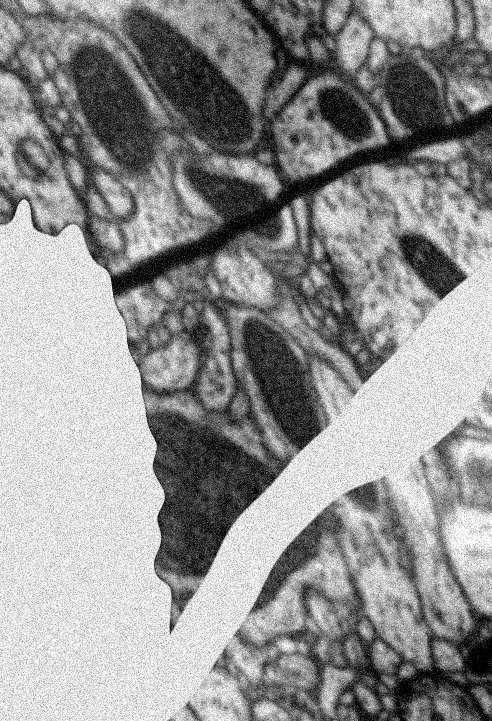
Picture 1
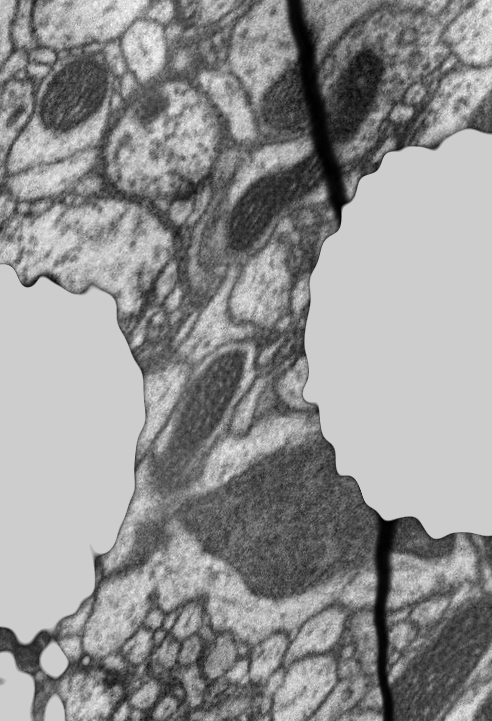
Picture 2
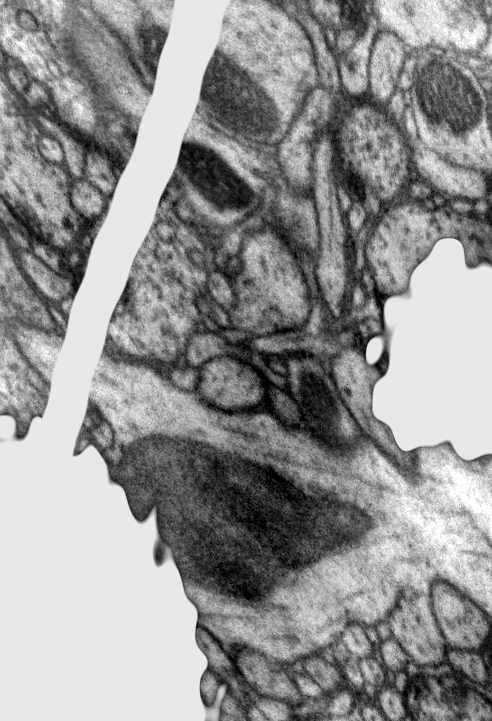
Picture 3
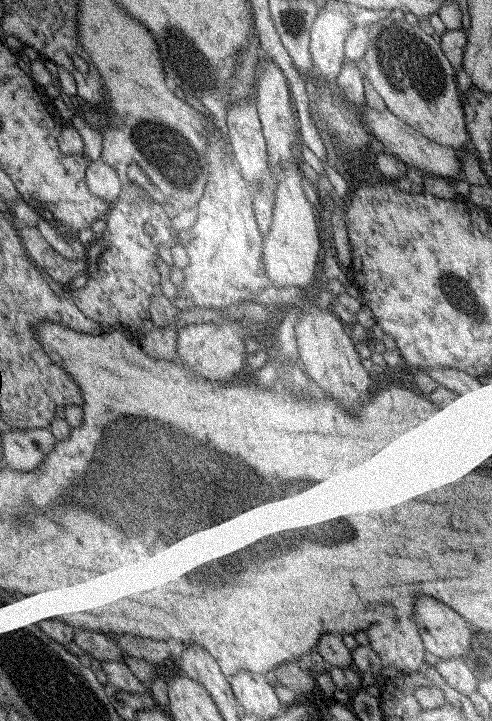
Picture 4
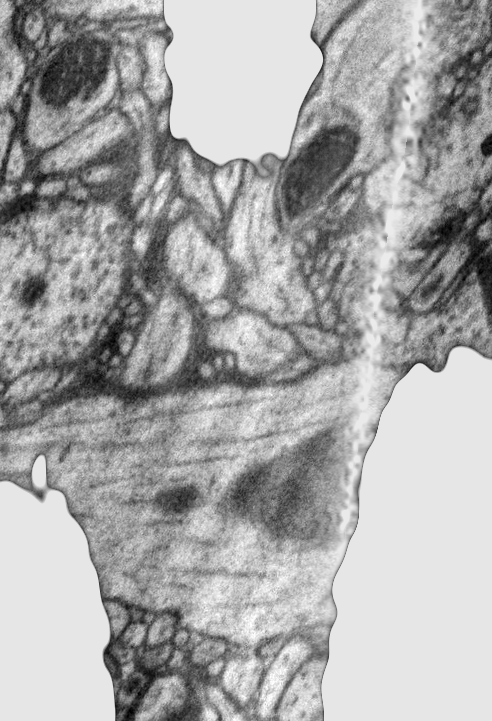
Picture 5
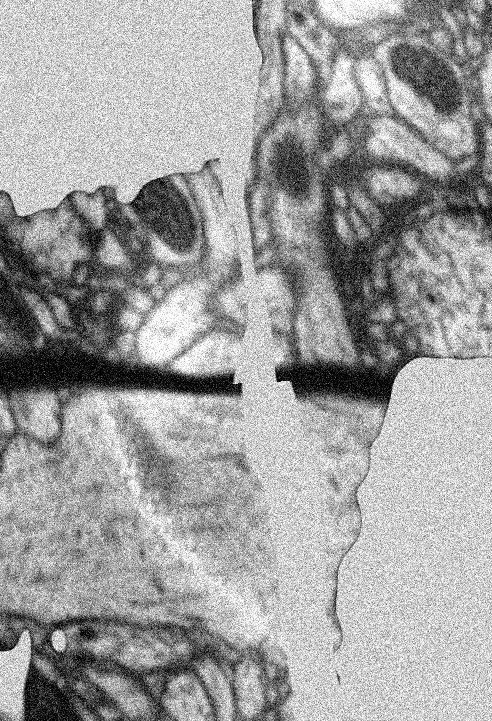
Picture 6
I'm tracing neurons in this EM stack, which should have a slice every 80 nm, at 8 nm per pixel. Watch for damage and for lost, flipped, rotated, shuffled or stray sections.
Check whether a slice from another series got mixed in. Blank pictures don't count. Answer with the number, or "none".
none

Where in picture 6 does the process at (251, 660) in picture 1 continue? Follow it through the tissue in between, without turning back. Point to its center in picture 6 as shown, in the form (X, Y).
(250, 684)

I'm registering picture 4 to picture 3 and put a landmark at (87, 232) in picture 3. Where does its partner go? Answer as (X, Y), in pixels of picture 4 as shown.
(99, 220)

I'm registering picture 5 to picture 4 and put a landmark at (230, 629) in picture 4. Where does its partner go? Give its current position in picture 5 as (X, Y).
(270, 605)

